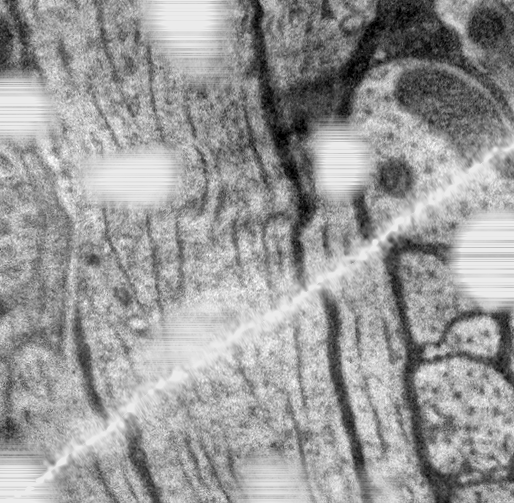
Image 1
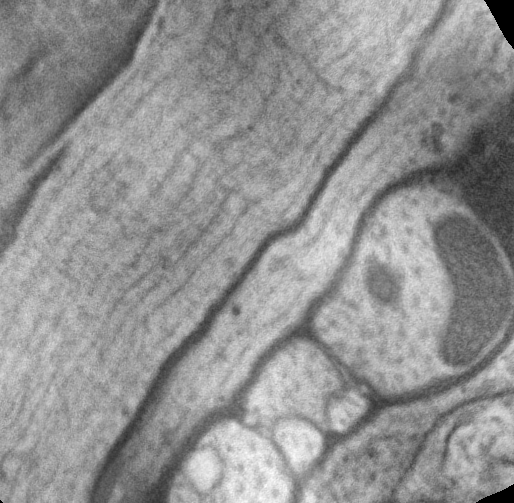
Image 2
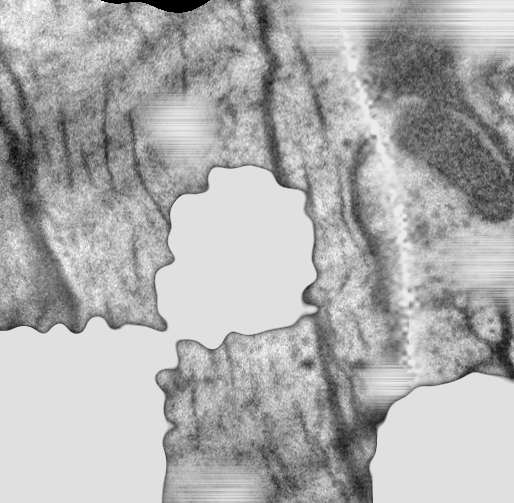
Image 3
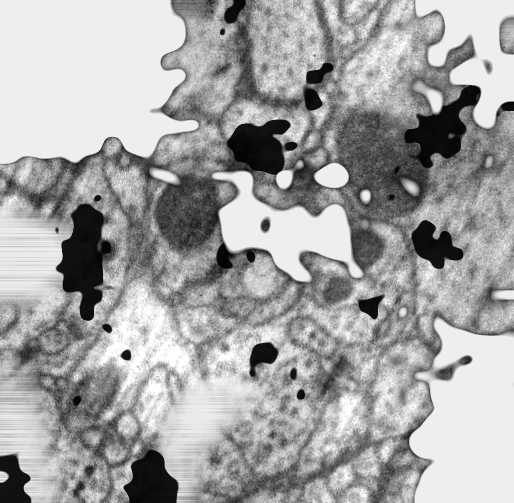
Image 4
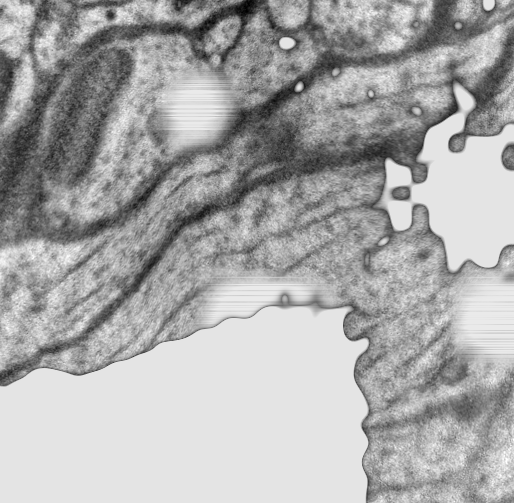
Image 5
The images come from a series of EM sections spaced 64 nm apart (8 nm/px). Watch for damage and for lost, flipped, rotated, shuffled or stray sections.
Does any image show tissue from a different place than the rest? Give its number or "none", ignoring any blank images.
4

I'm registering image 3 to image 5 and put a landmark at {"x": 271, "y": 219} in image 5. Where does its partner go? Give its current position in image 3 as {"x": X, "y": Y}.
{"x": 286, "y": 340}

